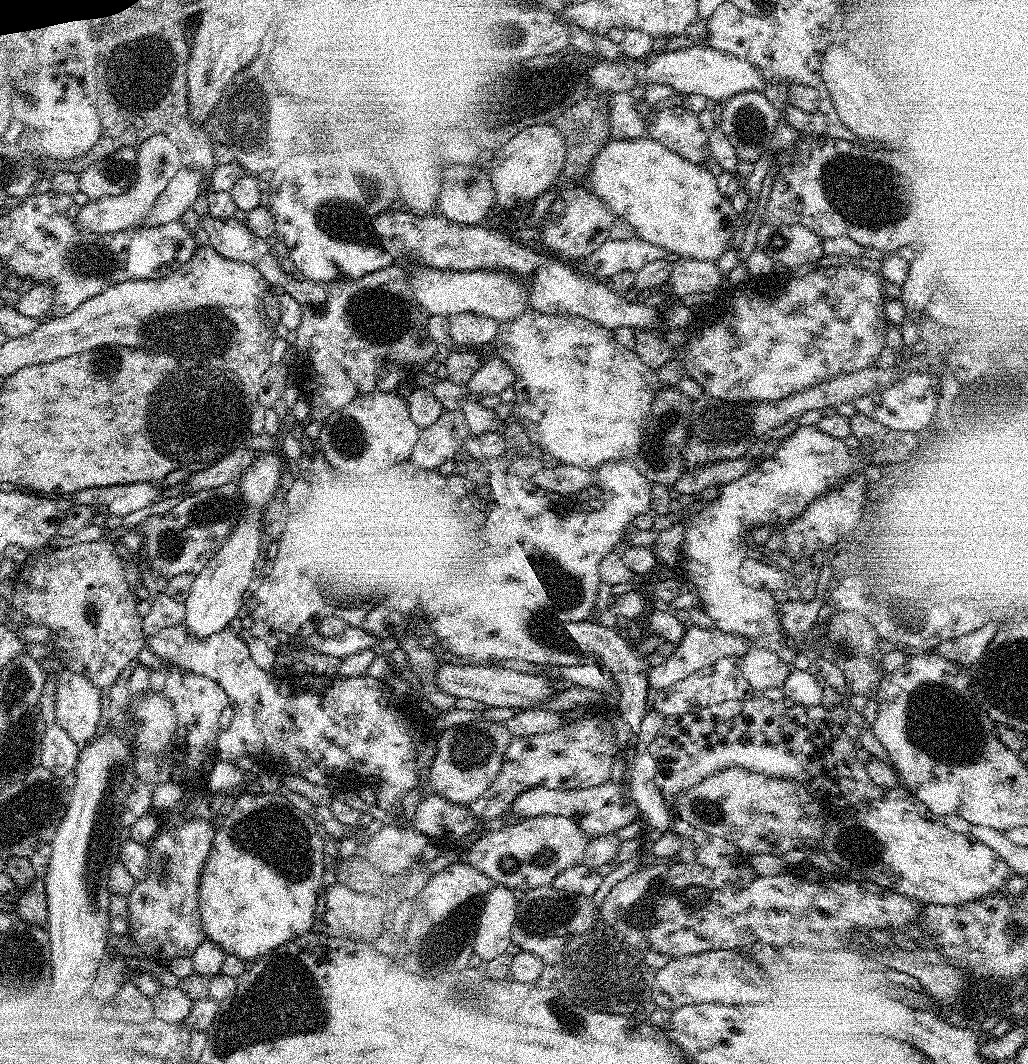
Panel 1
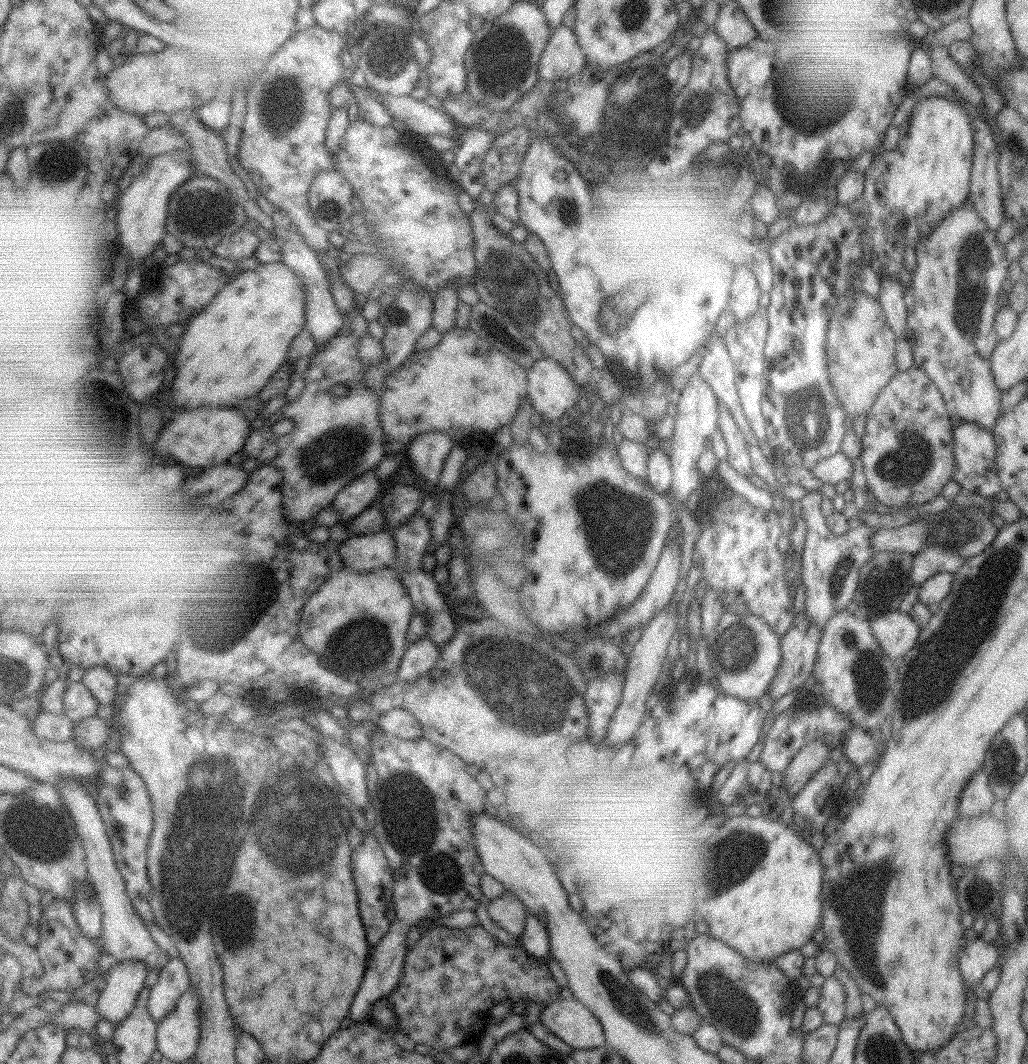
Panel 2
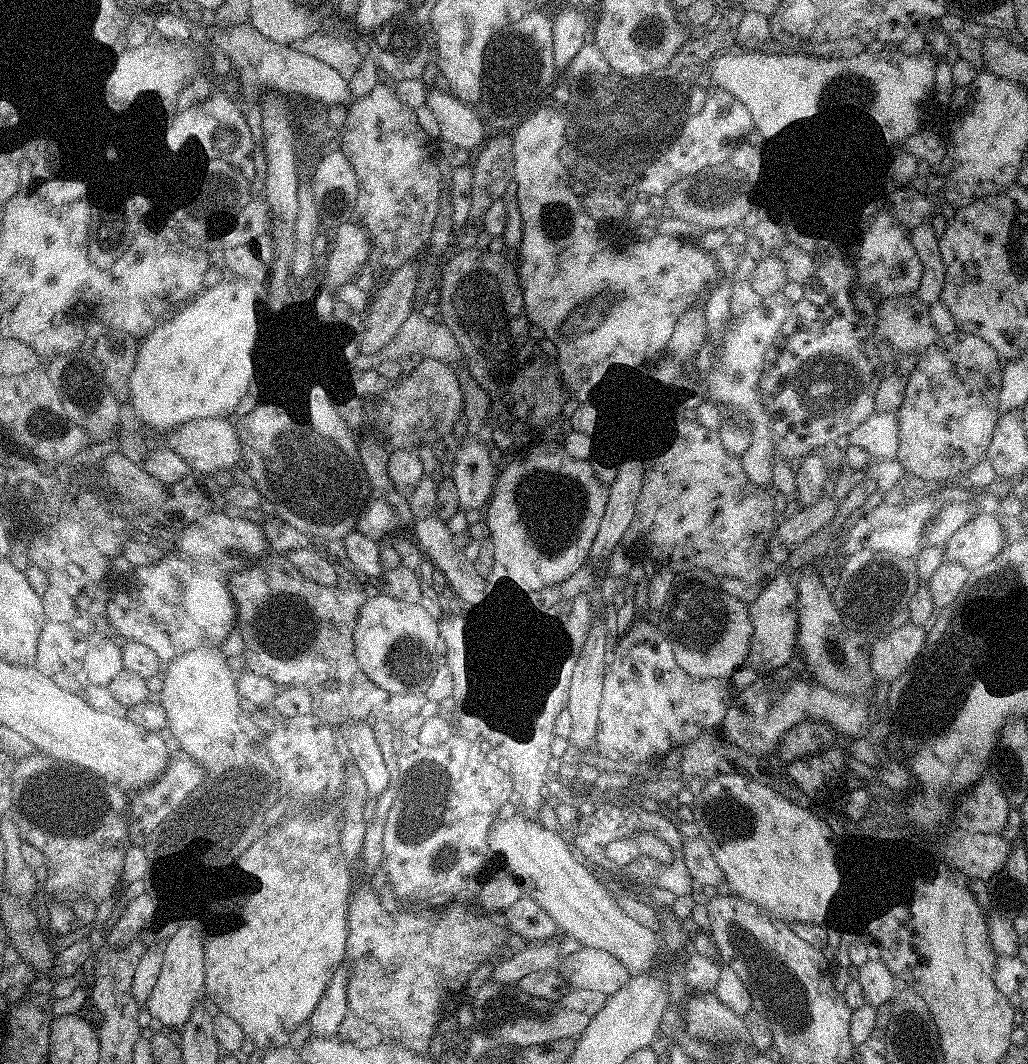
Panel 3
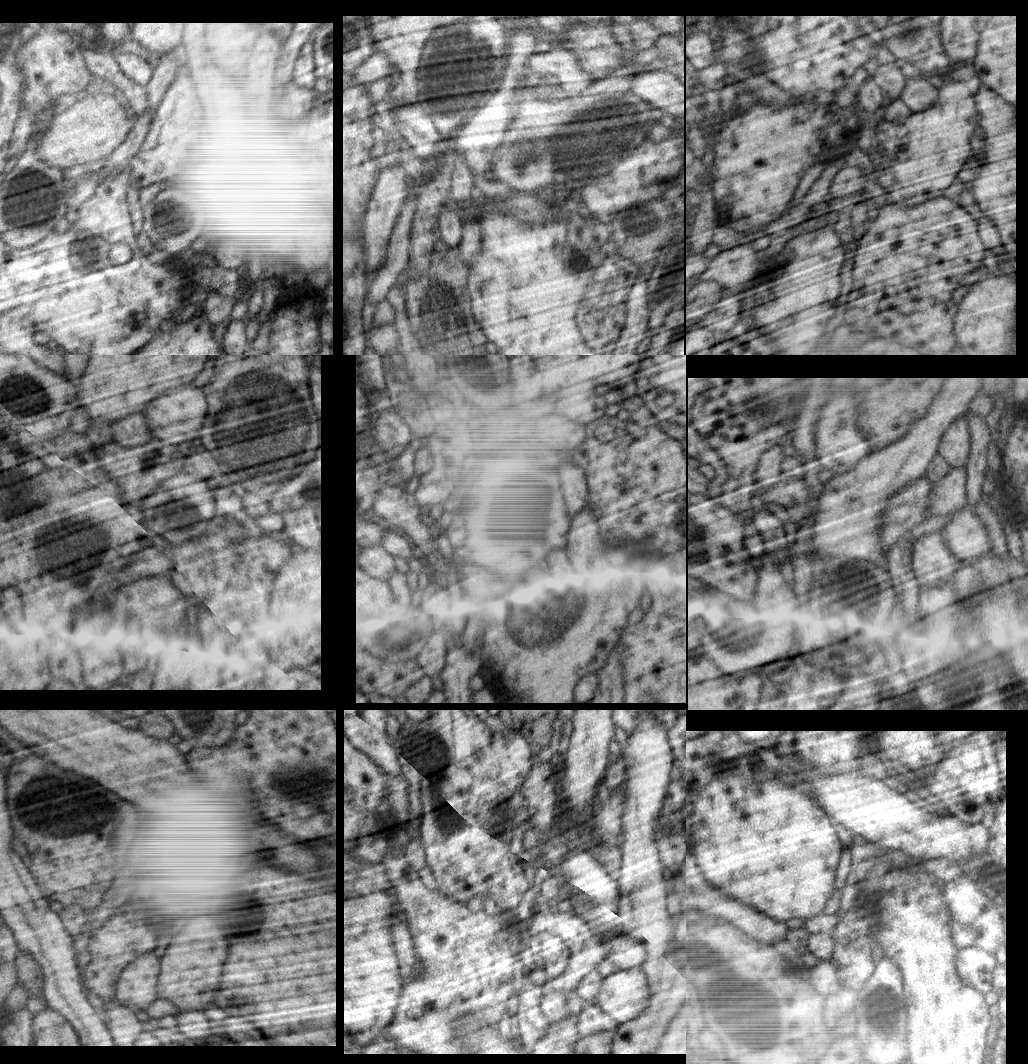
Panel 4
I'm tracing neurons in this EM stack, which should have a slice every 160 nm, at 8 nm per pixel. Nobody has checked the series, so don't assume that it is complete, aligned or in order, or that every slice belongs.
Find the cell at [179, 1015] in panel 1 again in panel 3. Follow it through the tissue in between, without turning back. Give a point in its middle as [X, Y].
[874, 980]

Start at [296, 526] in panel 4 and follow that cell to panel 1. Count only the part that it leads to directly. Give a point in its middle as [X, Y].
[466, 331]

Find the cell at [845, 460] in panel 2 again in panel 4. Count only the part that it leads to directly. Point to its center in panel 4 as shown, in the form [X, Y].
[841, 446]

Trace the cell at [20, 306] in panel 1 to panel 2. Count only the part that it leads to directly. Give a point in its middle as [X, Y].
[127, 936]

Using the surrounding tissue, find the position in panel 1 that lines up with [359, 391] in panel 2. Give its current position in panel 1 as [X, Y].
[570, 295]

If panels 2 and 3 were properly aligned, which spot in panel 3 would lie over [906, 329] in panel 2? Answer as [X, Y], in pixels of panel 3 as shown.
[957, 306]

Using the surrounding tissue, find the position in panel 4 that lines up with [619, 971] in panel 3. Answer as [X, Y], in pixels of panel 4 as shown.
[630, 1006]

